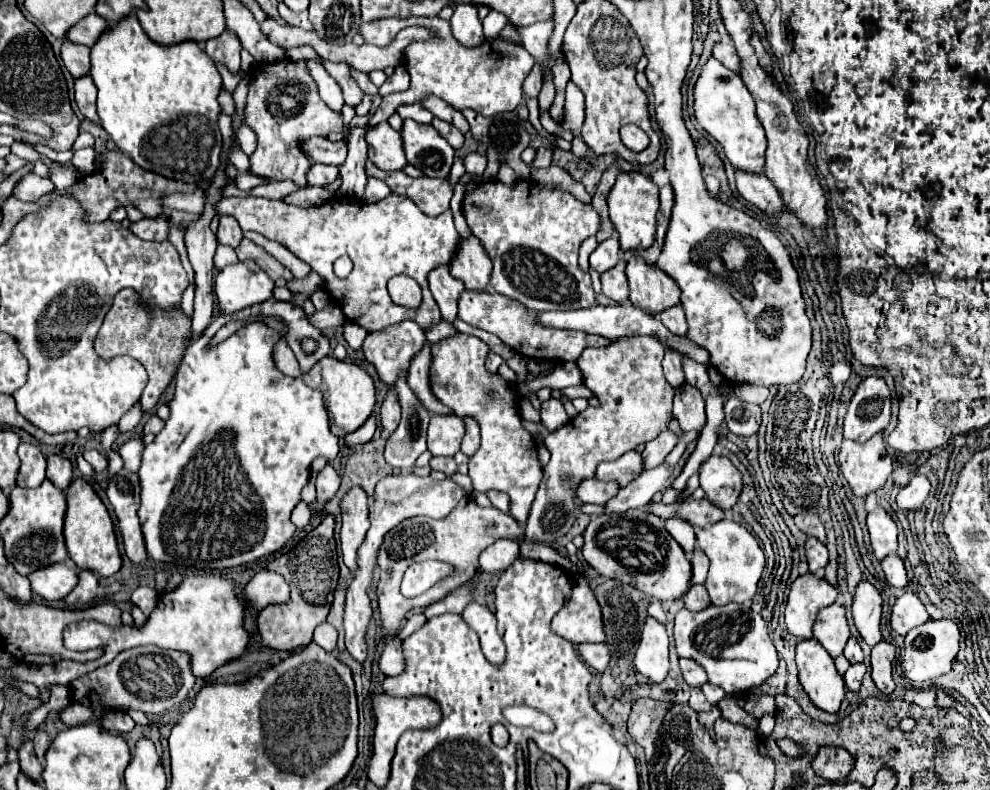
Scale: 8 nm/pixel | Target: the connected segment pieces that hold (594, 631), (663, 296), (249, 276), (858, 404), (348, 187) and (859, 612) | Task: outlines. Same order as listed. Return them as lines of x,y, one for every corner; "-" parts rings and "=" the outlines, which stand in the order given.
579,578
573,584
571,600
565,608
561,608
561,612
557,612
551,628
555,634
573,644
605,642
601,606
585,578
=
629,258
625,268
629,280
629,300
635,308
659,314
681,304
681,290
675,280
661,274
657,266
649,266
643,258
=
253,260
229,264
215,278
215,294
223,314
265,302
271,292
273,280
=
881,376
865,378
855,390
843,424
843,436
867,442
891,420
891,392
=
351,128
349,132
349,154
343,166
339,166
339,174
343,178
339,196
345,198
361,198
367,176
365,176
365,160
367,160
367,140
365,140
365,128
=
867,580
859,582
855,600
853,600
853,620
855,620
857,632
869,646
875,646
879,640
883,640
881,628
879,628
881,614
883,614
881,606
883,606
883,600
881,600
881,594
875,590
875,586
869,584

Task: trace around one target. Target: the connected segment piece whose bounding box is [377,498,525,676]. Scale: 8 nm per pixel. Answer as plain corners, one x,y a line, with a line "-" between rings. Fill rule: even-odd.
473,498
461,500
447,518
433,520
433,518
427,518
427,516
415,516
415,518
403,520
399,526
395,526
393,530
389,530
385,534
383,544
379,548
379,556
377,556
377,566
379,566
379,572
381,572
381,578
379,578
379,584
377,584
379,610
381,610
381,620
383,620
385,634
389,638
385,650
379,658
379,670
385,676
399,676
399,672
403,672
403,668
405,668
405,662
401,658
401,644
397,644
397,638
395,638
399,628
401,628
401,620
405,618
405,614
409,614
413,608
427,608
429,604
445,598
453,588
471,580
475,576
475,572
479,570
479,554
487,546
491,546
493,542
497,542
501,538
511,538
515,542
523,542
525,540
523,528
509,514
505,514
505,512
501,512
492,506
477,506
477,502
-
423,560
447,562
447,564
453,566
453,574
447,576
445,580
441,580
439,584
431,586
427,592
407,600
399,592
401,578
411,564
423,562

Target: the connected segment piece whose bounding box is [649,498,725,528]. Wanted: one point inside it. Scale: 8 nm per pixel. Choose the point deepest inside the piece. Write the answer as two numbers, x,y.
700,513

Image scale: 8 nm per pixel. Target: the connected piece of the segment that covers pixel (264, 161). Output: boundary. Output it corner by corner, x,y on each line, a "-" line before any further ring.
289,58
253,68
245,102
245,122
257,134
251,172
271,180
293,180
297,184
307,184
305,174
311,168
311,160
301,150
301,144
313,136
327,138
331,132
343,132
343,116
321,100
307,62

